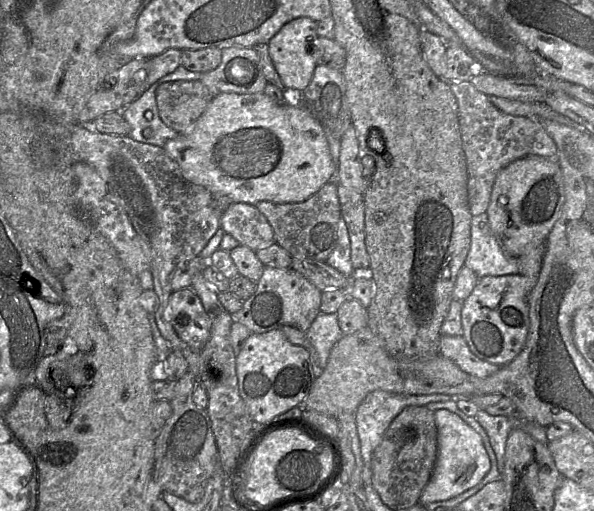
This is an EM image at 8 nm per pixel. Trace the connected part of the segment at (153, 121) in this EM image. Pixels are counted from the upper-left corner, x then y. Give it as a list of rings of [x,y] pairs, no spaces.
[[[179,65],[173,72],[161,77],[154,82],[145,92],[121,110],[121,115],[129,124],[131,139],[163,147],[168,140],[174,139],[179,134],[166,126],[159,116],[156,103],[158,87],[168,81],[200,80],[202,73],[192,72]]]

